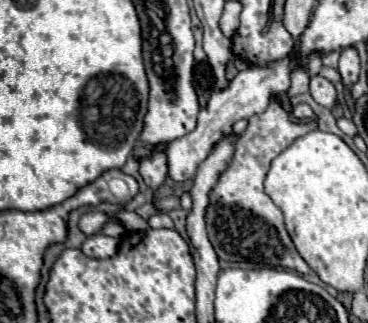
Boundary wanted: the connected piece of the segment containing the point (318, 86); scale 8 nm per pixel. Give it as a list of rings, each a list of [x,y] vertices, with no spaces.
[[[312,76],[312,80],[310,80],[310,94],[320,106],[324,106],[328,110],[332,110],[336,106],[336,100],[338,100],[336,88],[334,88],[334,84],[330,80],[326,80],[322,76]]]

